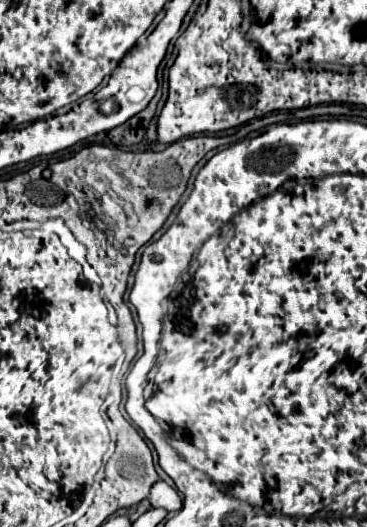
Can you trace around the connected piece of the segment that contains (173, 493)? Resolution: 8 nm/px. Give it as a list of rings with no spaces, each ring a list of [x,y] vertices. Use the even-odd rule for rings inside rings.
[[[157,481],[149,493],[151,507],[163,507],[167,511],[177,511],[181,507],[181,497],[177,489],[169,487],[165,481]]]

